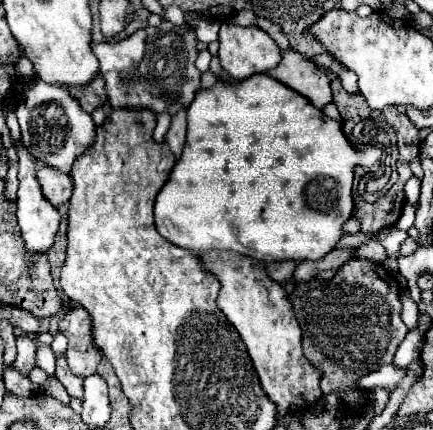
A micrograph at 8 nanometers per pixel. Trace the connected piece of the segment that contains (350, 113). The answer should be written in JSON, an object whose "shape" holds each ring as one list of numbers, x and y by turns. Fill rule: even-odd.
{"shape":[[333,78,333,80,331,80,331,90,333,90,333,98,335,98,333,102,335,102,335,106,339,108,343,120,345,120,343,132,345,132,345,136,349,138,353,126,355,126,357,122,369,118,371,109,366,101,363,100,361,94,353,94,353,96,347,94,347,92,341,88,341,84,339,84,339,78]]}

